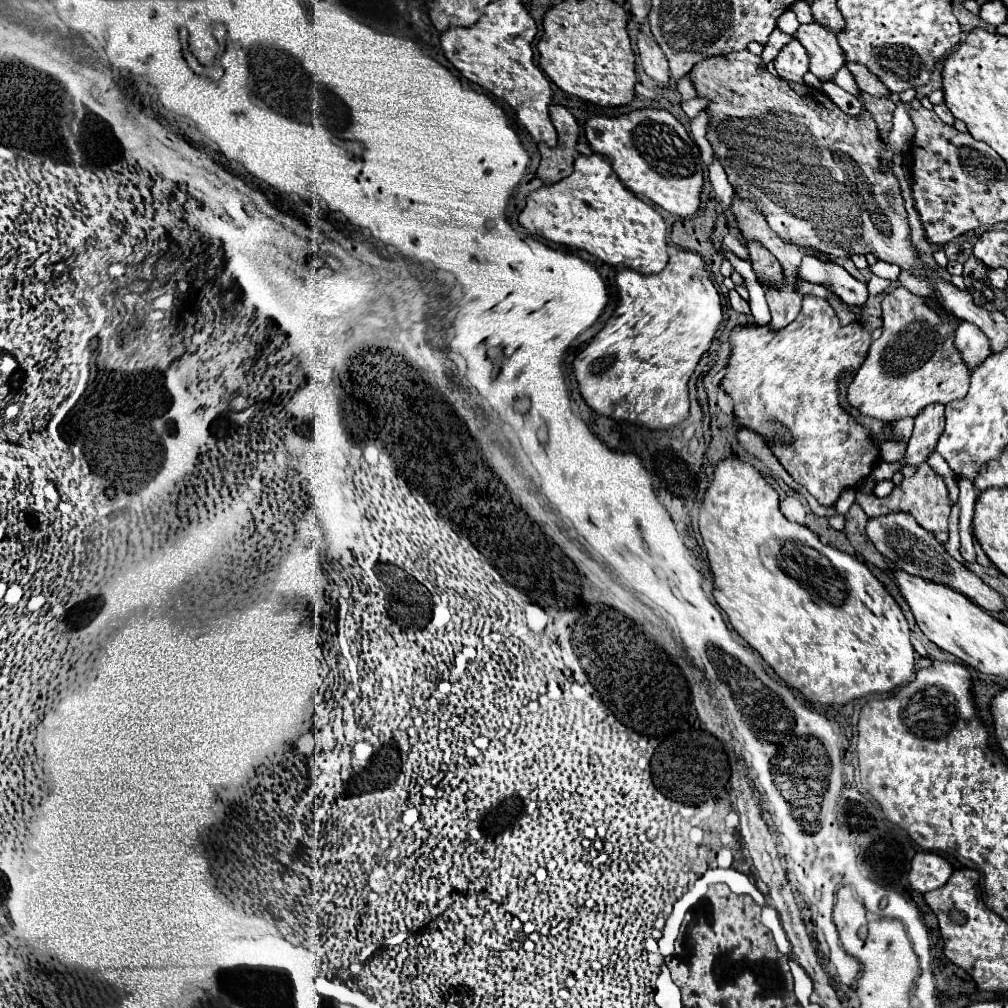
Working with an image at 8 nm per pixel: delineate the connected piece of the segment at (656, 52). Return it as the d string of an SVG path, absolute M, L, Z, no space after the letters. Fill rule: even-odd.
M644 30L638 32L638 54L646 74L652 76L658 82L658 86L666 86L670 80L668 58L650 32L644 32Z

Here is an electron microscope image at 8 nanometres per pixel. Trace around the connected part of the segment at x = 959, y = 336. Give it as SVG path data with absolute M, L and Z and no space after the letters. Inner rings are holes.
M952 316L950 324L954 326L954 344L960 350L968 368L972 370L972 366L978 366L990 354L990 342L978 326L966 320Z

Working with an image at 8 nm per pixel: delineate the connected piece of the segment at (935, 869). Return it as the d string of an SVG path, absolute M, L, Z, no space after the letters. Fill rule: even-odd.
M918 852L912 858L912 868L908 874L908 882L918 892L928 892L944 886L952 874L952 866L948 860L934 852Z

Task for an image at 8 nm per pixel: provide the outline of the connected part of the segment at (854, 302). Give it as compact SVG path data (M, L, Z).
M806 254L798 266L798 276L802 280L826 286L832 294L836 294L848 306L862 306L868 298L866 286L832 260L826 262Z

